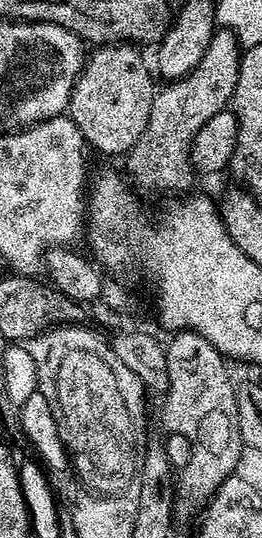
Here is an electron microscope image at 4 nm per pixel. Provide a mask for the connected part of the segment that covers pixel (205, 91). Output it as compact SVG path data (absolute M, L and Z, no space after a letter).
M217 28L198 67L194 67L194 71L190 71L185 77L179 77L177 81L167 82L163 86L165 89L161 88L157 92L150 107L146 131L142 131L138 141L126 154L127 176L137 190L178 193L174 195L184 195L191 190L188 188L192 185L192 177L194 178L192 143L209 119L214 119L214 115L229 108L234 87L238 83L241 56L242 46L235 35L226 28Z

